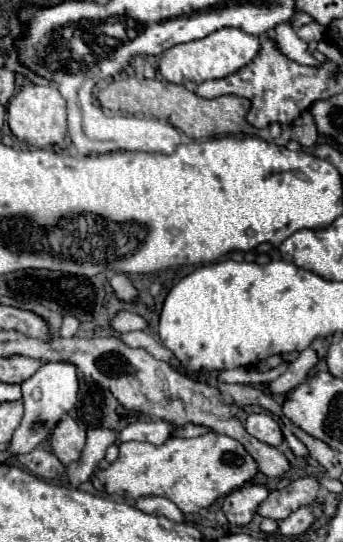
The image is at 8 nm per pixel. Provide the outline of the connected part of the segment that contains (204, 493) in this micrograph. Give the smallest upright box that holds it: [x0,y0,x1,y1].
[94,433,258,513]

